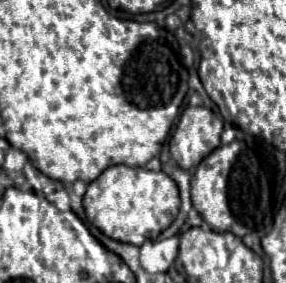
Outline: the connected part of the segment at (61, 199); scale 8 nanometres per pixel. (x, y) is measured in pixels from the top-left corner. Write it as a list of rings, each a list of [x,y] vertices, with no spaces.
[[[64,188],[65,189],[55,189],[53,193],[49,193],[49,195],[39,195],[39,197],[45,197],[47,201],[51,201],[51,203],[53,203],[59,211],[63,211],[63,213],[65,213],[65,211],[73,211],[69,197],[70,188]]]

